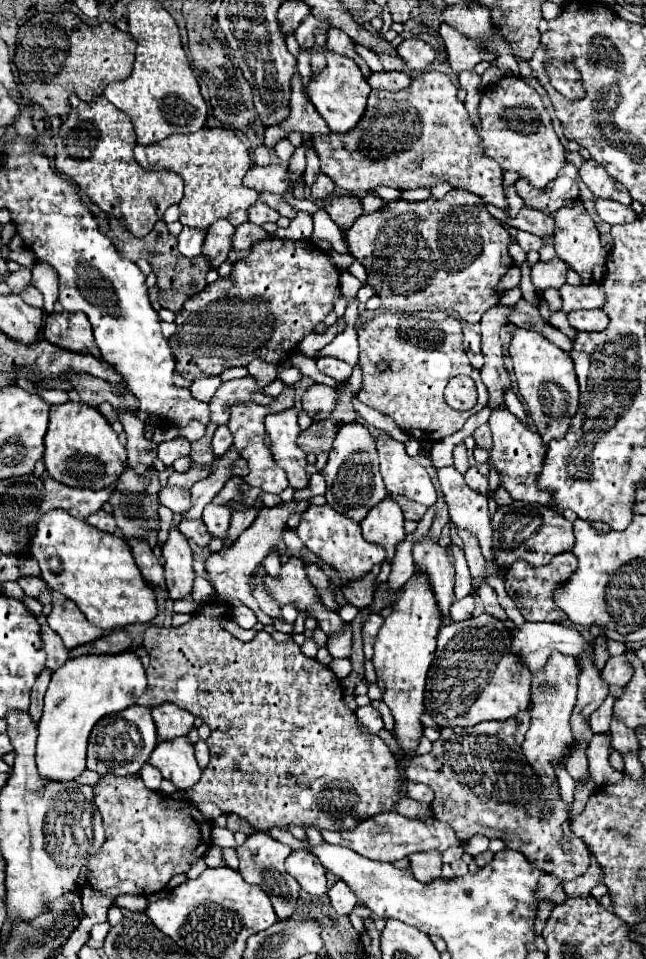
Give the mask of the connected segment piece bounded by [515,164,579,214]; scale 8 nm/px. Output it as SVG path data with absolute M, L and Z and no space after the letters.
M567 164L565 170L561 170L561 174L557 174L557 178L541 190L529 186L525 178L519 178L515 182L515 190L523 198L525 206L531 206L543 214L553 214L555 210L565 206L567 200L573 200L579 196L577 168L573 164Z

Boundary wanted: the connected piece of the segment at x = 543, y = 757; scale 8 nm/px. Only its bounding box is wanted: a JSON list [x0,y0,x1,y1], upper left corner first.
[523,654,581,782]

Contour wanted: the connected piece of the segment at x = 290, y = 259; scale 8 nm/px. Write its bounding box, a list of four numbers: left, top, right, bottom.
[169,238,339,380]

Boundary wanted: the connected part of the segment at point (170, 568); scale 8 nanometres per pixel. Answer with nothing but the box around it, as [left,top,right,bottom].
[163,526,195,600]

